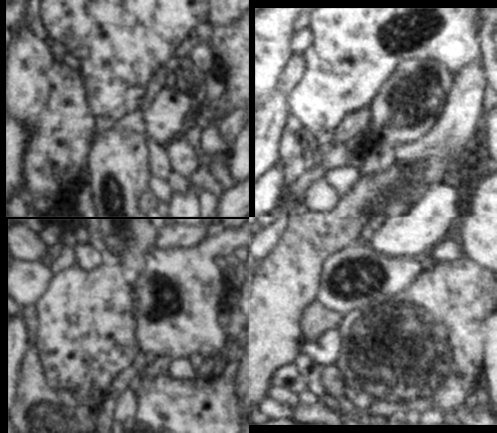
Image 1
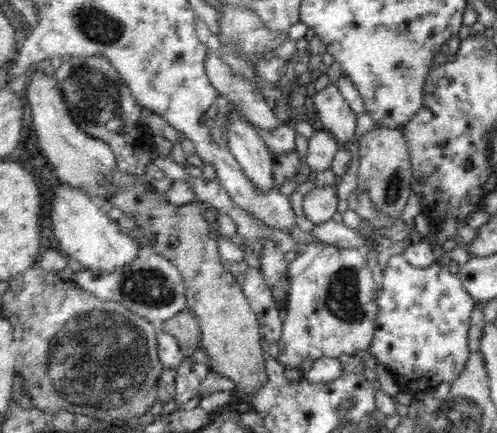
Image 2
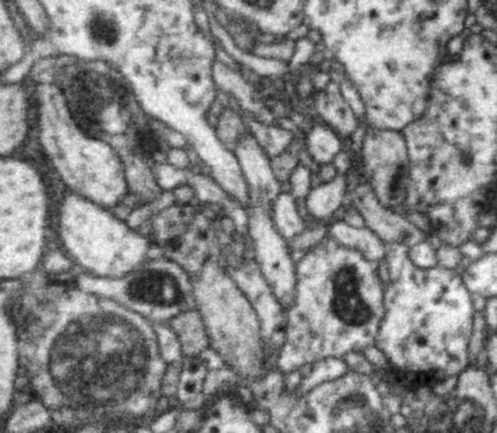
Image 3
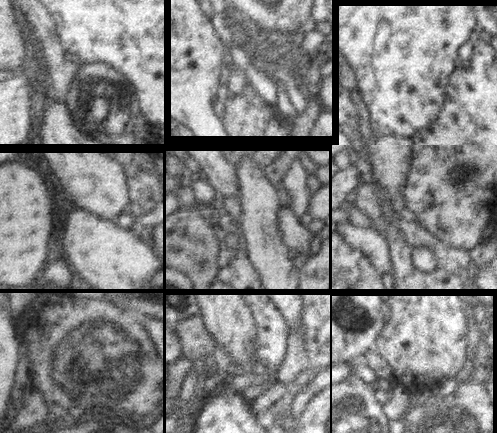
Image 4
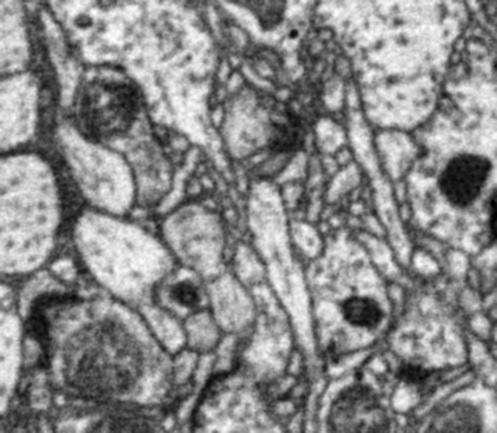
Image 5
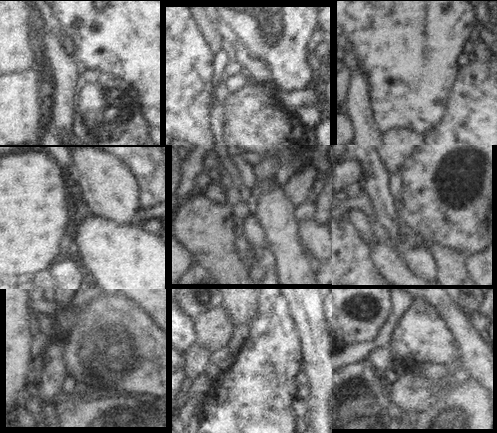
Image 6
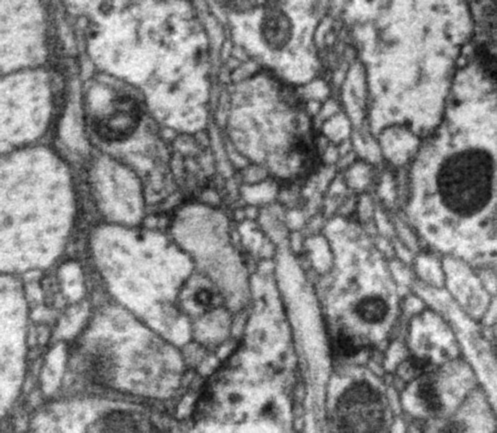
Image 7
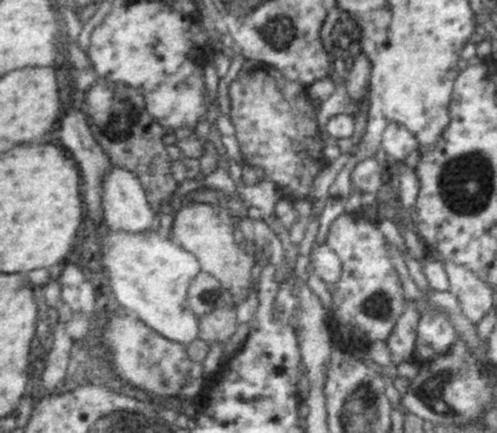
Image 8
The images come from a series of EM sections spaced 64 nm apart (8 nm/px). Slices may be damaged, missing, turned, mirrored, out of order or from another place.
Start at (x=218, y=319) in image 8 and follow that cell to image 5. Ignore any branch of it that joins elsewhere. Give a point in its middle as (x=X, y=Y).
(x=204, y=335)

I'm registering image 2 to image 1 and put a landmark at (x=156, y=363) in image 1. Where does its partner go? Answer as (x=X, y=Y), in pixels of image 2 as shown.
(x=348, y=361)

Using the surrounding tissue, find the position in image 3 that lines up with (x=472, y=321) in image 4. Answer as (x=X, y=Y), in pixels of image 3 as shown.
(x=477, y=314)

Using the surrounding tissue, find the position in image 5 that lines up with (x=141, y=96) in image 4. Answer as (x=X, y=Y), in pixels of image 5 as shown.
(x=143, y=97)

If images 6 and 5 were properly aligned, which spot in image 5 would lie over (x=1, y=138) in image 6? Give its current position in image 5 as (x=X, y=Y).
(x=7, y=138)

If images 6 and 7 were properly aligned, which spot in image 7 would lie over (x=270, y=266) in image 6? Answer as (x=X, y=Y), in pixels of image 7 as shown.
(x=264, y=271)

